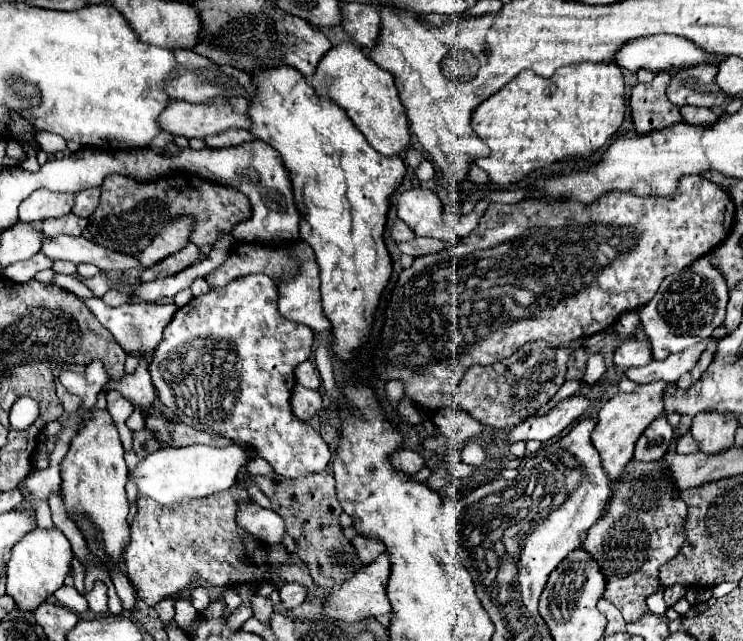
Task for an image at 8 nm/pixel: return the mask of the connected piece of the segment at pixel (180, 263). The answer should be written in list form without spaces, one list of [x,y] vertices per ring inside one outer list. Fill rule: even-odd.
[[[190,243],[188,247],[184,247],[182,251],[166,257],[164,261],[158,261],[156,265],[152,265],[152,267],[148,267],[148,269],[142,269],[140,281],[154,281],[156,277],[176,275],[176,273],[180,273],[182,269],[194,265],[194,263],[198,261],[198,257],[200,257],[200,249],[198,249],[194,243]]]

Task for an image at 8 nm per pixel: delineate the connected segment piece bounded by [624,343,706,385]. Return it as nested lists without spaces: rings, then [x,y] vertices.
[[[698,343],[698,345],[692,345],[680,353],[674,353],[672,357],[668,357],[664,361],[652,361],[650,365],[644,365],[644,367],[626,369],[624,375],[638,385],[652,383],[652,381],[676,383],[684,373],[694,369],[694,365],[698,363],[698,359],[704,351],[706,351],[706,343]]]

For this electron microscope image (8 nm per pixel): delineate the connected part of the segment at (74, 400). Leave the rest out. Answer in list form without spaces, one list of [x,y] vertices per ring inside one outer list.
[[[55,376],[54,382],[56,391],[58,391],[58,397],[60,397],[60,401],[62,401],[64,409],[66,409],[66,411],[70,411],[70,413],[72,413],[72,409],[80,409],[80,399],[78,399],[76,395],[68,393],[68,391],[64,389],[64,385],[60,385],[59,377]]]

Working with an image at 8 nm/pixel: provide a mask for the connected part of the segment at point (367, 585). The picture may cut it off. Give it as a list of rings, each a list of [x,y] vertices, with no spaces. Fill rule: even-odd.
[[[382,553],[374,563],[364,565],[360,571],[356,571],[348,581],[344,581],[338,589],[332,589],[330,595],[324,601],[324,615],[332,621],[362,621],[368,617],[380,617],[384,613],[390,613],[390,601],[386,597],[386,581],[388,581],[388,553]]]

